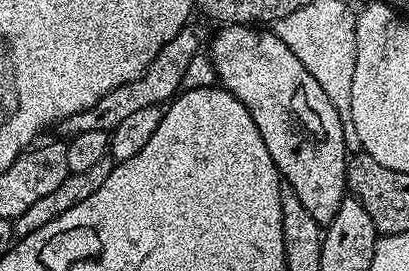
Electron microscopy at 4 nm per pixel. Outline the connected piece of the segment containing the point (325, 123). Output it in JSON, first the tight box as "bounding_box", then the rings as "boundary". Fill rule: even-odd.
{"bounding_box":[209,25,349,225],"boundary":[[[223,25],[218,30],[219,32],[212,39],[210,36],[209,39],[209,47],[211,43],[211,48],[209,48],[211,64],[215,67],[218,82],[224,91],[229,92],[233,97],[237,97],[237,101],[241,101],[241,105],[245,105],[245,109],[249,109],[249,113],[261,133],[261,141],[265,141],[265,149],[269,149],[269,157],[273,157],[282,182],[286,186],[291,187],[293,193],[297,193],[298,199],[301,200],[301,205],[305,205],[306,211],[313,216],[313,221],[317,221],[320,225],[331,223],[333,217],[337,217],[337,209],[341,209],[341,201],[348,198],[349,195],[347,190],[347,161],[349,152],[343,136],[343,122],[333,105],[333,101],[329,101],[325,89],[321,89],[321,85],[317,85],[317,77],[313,77],[313,73],[309,73],[309,69],[305,69],[305,65],[301,65],[301,60],[297,57],[297,53],[293,53],[293,49],[289,49],[289,45],[285,45],[285,41],[281,41],[281,37],[277,37],[274,30],[264,29],[259,25]]]}

